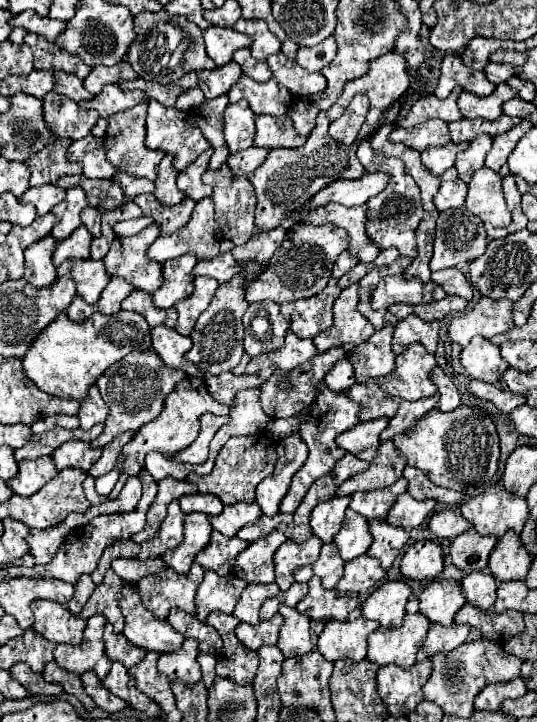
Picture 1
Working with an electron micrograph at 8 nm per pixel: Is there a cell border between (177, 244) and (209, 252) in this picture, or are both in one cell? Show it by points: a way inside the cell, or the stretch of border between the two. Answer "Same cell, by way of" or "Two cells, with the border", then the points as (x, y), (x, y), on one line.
Same cell, by way of (193, 245)

